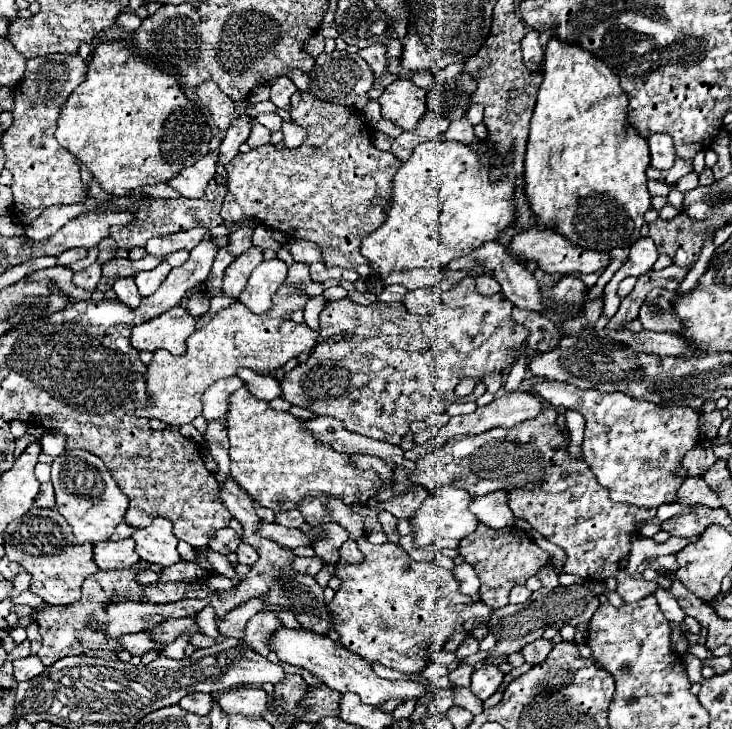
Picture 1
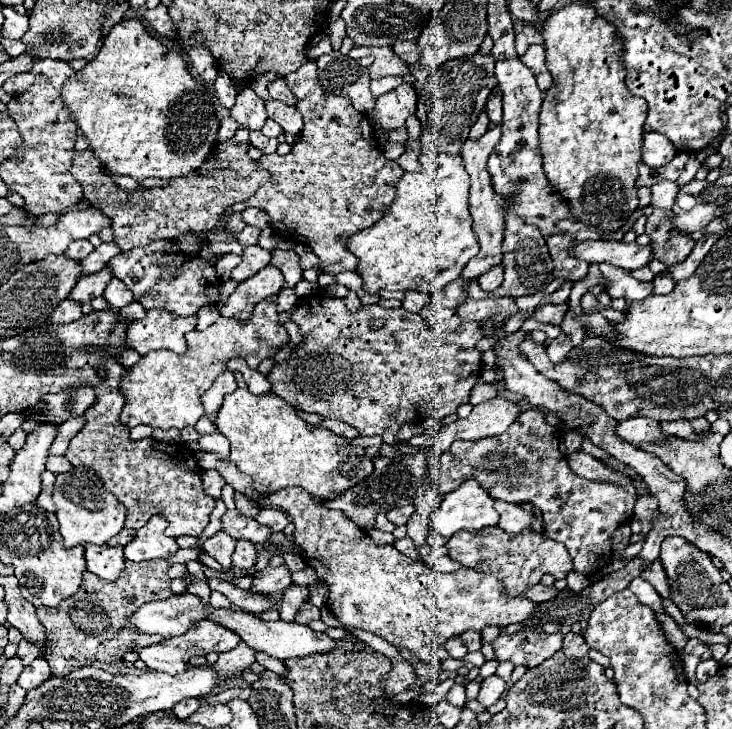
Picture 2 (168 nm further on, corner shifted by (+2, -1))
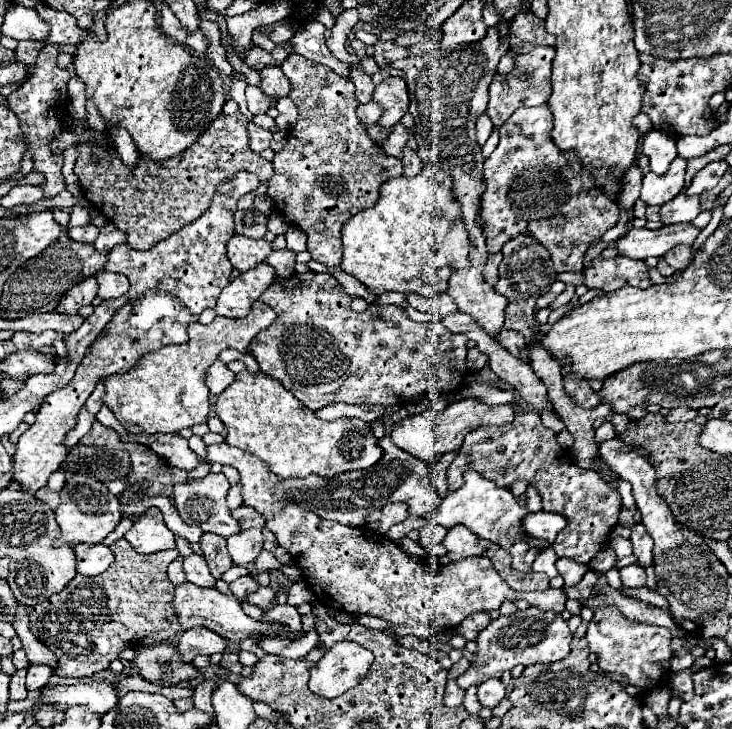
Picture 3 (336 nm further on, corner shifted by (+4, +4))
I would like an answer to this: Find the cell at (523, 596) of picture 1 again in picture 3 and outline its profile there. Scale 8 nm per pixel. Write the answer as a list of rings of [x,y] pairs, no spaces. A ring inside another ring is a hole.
[[[588,570],[588,572],[582,576],[582,580],[578,582],[578,586],[564,586],[564,592],[566,592],[568,598],[574,598],[574,600],[584,602],[584,600],[590,598],[592,586],[594,586],[596,580],[598,580],[598,572]]]

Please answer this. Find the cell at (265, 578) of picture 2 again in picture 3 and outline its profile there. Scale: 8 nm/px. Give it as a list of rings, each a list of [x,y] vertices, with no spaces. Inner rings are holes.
[[[250,574],[238,578],[238,580],[234,580],[234,582],[230,584],[230,590],[232,590],[232,594],[234,594],[238,600],[244,600],[248,594],[256,592],[258,588],[260,588],[258,580],[256,580],[254,576],[250,576]]]

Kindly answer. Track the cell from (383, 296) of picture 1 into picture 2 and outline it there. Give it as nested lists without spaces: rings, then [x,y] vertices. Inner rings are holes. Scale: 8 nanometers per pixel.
[[[406,293],[406,299],[402,301],[402,307],[412,313],[420,313],[424,305],[426,305],[426,295],[422,293]]]

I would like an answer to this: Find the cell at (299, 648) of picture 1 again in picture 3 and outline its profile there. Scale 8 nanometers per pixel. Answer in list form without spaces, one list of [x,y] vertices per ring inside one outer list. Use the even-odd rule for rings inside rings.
[[[184,582],[184,584],[176,586],[176,592],[174,592],[174,610],[176,610],[176,616],[178,616],[178,622],[180,622],[182,630],[190,630],[194,626],[206,626],[212,632],[224,636],[226,640],[234,640],[234,642],[242,642],[246,638],[254,638],[254,640],[262,640],[262,638],[298,640],[304,634],[304,632],[292,632],[290,630],[290,636],[284,636],[282,632],[288,630],[288,626],[278,624],[278,622],[254,620],[254,618],[250,618],[250,616],[244,614],[242,604],[234,596],[226,596],[226,594],[218,592],[216,588],[196,586],[192,582]]]

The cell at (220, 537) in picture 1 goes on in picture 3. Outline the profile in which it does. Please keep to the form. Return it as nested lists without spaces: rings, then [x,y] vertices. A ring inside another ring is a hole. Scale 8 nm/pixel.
[[[204,532],[200,538],[200,546],[204,550],[204,558],[210,566],[212,576],[220,578],[232,566],[232,560],[230,560],[228,550],[226,550],[226,538],[222,538],[218,534]]]

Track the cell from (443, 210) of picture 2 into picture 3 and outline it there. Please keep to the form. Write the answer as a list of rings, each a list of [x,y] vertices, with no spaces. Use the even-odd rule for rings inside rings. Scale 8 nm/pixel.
[[[424,164],[424,172],[408,178],[386,180],[380,188],[380,198],[370,210],[358,212],[342,226],[342,246],[344,258],[340,268],[356,276],[372,294],[382,294],[388,290],[394,292],[414,292],[424,298],[434,298],[436,290],[446,292],[448,278],[454,270],[468,264],[468,232],[464,230],[460,218],[460,204],[452,192],[452,176],[444,172],[438,164]]]

